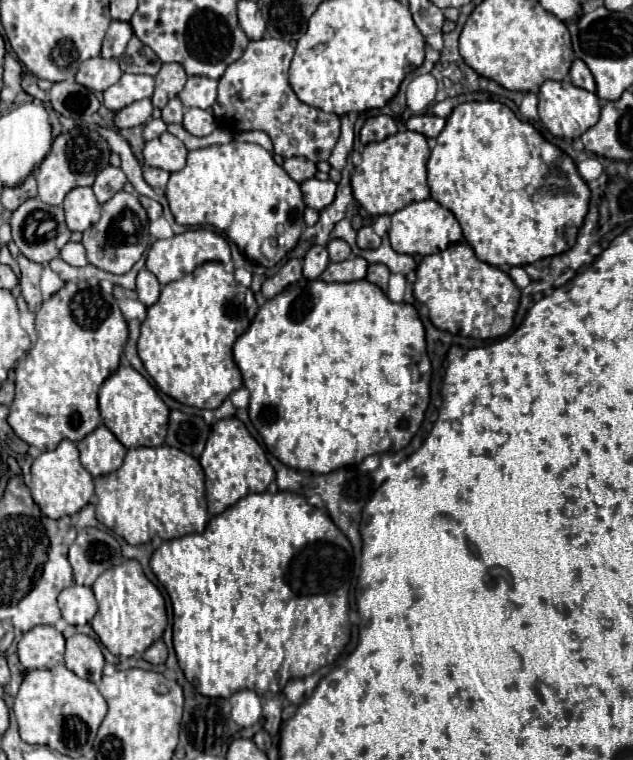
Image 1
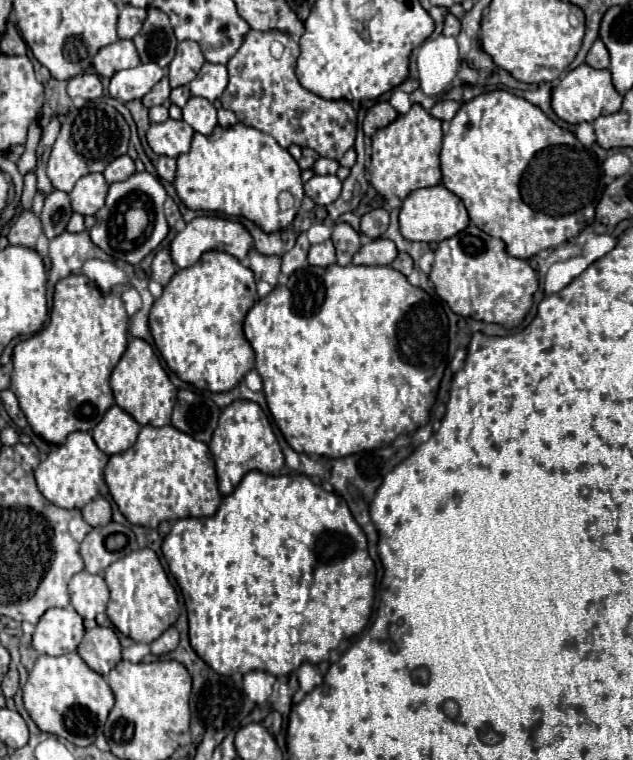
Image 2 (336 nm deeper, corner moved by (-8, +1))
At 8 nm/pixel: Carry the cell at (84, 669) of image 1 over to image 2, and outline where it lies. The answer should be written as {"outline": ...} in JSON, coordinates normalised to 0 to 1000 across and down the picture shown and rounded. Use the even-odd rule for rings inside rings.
{"outline":[[[163,824],[137,829],[122,858],[141,879],[163,889],[169,889],[172,882],[191,868],[191,847],[182,829]]]}

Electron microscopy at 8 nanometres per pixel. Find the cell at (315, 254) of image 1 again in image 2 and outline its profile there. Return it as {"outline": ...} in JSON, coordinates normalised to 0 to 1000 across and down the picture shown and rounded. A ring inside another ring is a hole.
{"outline":[[[517,316],[517,318],[507,318],[507,321],[494,321],[488,326],[488,347],[491,350],[510,350],[510,353],[529,347],[526,318]]]}

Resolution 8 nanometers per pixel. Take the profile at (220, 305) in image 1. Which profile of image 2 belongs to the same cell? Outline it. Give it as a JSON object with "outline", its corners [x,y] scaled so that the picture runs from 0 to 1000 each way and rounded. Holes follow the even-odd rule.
{"outline":[[[330,329],[330,332],[324,332],[324,334],[314,339],[311,347],[305,347],[305,350],[299,350],[299,353],[289,353],[289,355],[280,355],[276,363],[267,368],[267,374],[258,379],[254,392],[245,395],[245,400],[242,400],[242,405],[239,405],[239,413],[235,413],[235,432],[239,432],[239,439],[242,439],[242,445],[245,445],[245,453],[248,453],[251,463],[254,463],[254,468],[258,468],[258,474],[264,476],[264,482],[267,482],[286,500],[292,500],[292,503],[299,503],[299,505],[305,505],[305,508],[311,508],[311,511],[318,511],[318,513],[359,516],[359,513],[371,511],[371,508],[384,500],[384,495],[403,482],[403,463],[400,463],[393,447],[390,447],[387,439],[384,439],[384,421],[387,421],[393,405],[397,405],[406,395],[409,395],[409,389],[406,389],[406,382],[403,382],[403,363],[400,363],[397,353],[387,353],[371,337],[365,337],[365,334],[359,334],[359,332]]]}

